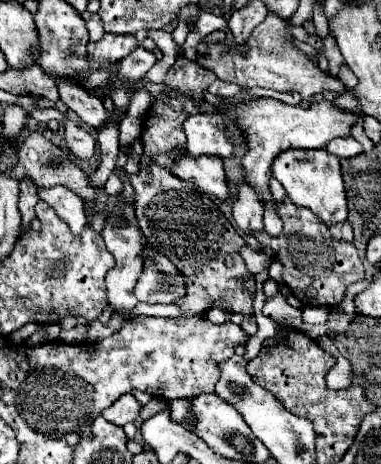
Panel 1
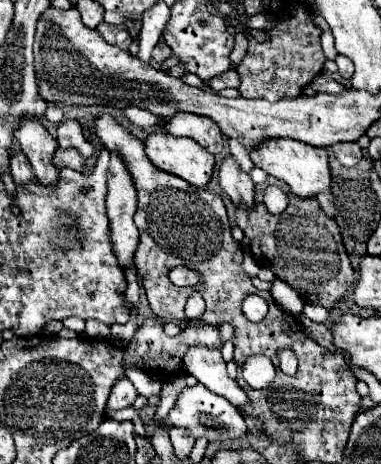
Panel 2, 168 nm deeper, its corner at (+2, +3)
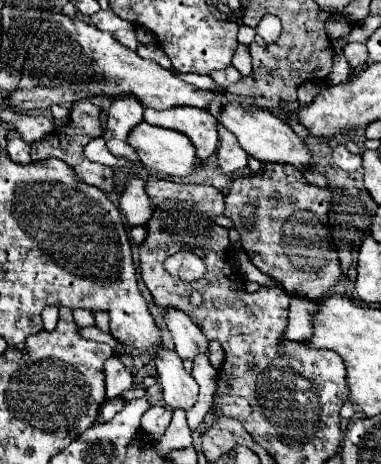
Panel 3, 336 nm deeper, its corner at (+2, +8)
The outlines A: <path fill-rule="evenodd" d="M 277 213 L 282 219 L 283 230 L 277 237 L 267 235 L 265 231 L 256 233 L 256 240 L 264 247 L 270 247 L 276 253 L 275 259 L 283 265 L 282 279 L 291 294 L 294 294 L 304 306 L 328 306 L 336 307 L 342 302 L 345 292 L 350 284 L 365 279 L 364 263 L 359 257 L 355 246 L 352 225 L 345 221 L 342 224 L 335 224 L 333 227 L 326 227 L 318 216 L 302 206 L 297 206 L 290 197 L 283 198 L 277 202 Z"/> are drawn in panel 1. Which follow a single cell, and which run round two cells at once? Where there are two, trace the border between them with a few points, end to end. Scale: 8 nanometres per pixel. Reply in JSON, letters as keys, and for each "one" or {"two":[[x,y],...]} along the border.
{"A":{"two":[[329,227],[329,233],[335,239],[352,244]]}}

